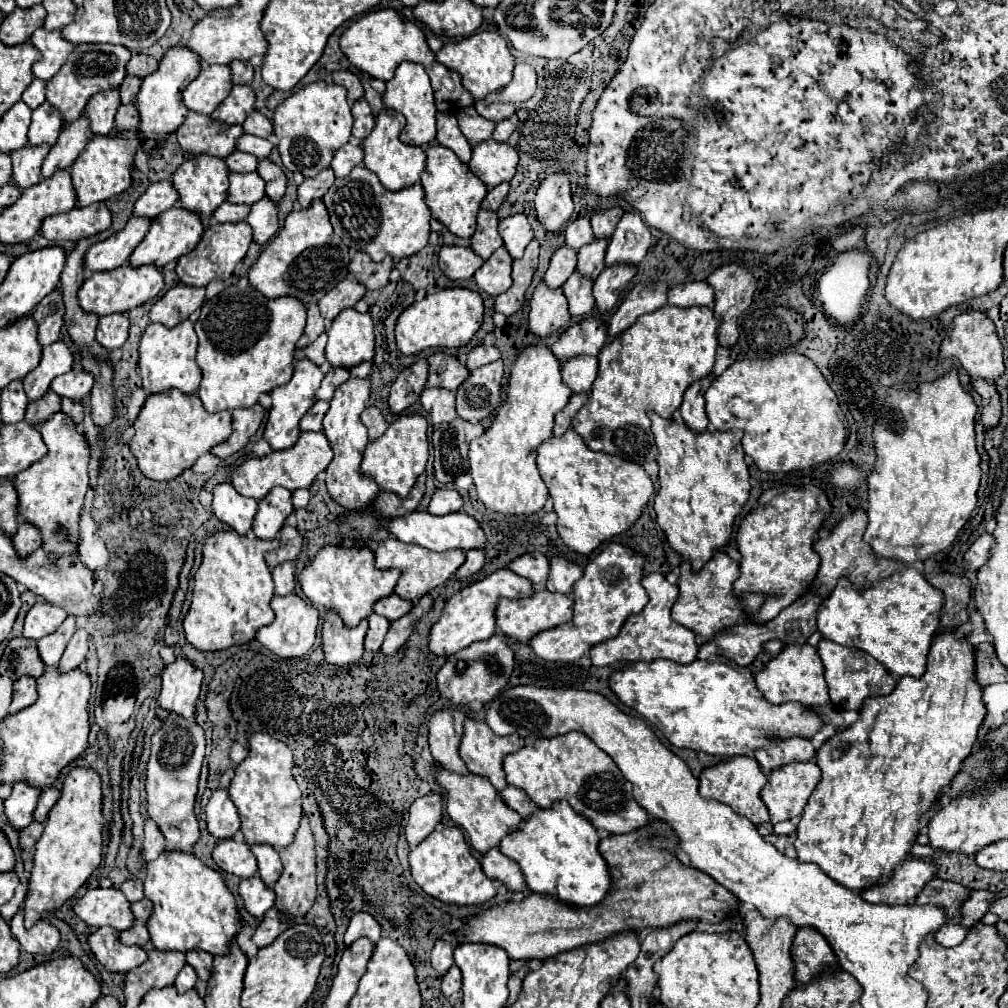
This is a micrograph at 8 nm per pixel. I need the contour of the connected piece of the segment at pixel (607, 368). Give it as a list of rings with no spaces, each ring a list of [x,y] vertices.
[[[662,306],[660,310],[640,316],[636,324],[608,342],[600,354],[598,378],[592,384],[592,396],[572,420],[574,430],[584,438],[590,450],[620,456],[622,460],[646,464],[656,460],[658,452],[650,440],[648,412],[656,412],[666,420],[680,408],[686,388],[714,374],[718,350],[720,318],[712,308],[676,308]]]

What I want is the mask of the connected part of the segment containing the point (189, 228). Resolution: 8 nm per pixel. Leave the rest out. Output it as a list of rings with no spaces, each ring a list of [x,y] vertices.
[[[170,208],[168,212],[156,216],[152,220],[152,226],[146,234],[146,238],[138,244],[138,248],[132,252],[130,256],[130,264],[132,266],[144,266],[144,264],[156,264],[156,266],[166,266],[172,260],[178,260],[180,256],[184,256],[186,252],[192,252],[198,242],[202,240],[204,234],[204,224],[200,220],[200,216],[196,216],[196,212],[188,212],[186,208]]]

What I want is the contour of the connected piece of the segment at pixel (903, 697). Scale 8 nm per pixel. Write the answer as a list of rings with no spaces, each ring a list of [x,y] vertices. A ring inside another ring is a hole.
[[[960,632],[938,634],[930,648],[924,676],[904,676],[892,694],[868,698],[858,722],[818,748],[816,764],[822,770],[822,780],[800,816],[794,840],[796,858],[818,864],[832,880],[858,892],[892,880],[896,866],[910,858],[922,816],[936,806],[940,790],[952,782],[960,772],[960,764],[972,752],[976,732],[986,716],[986,706],[980,698],[982,686],[974,680],[972,646],[962,640]]]

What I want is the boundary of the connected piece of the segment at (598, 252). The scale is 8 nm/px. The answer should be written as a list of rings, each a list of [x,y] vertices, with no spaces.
[[[594,240],[592,244],[580,248],[578,252],[578,272],[582,276],[588,276],[590,280],[594,280],[596,276],[600,276],[600,272],[606,268],[604,264],[604,254],[606,254],[606,240]]]

